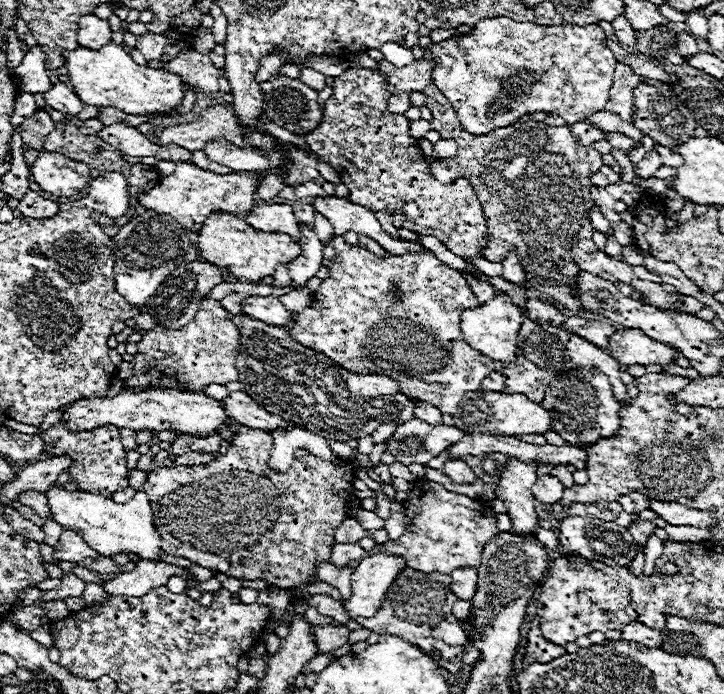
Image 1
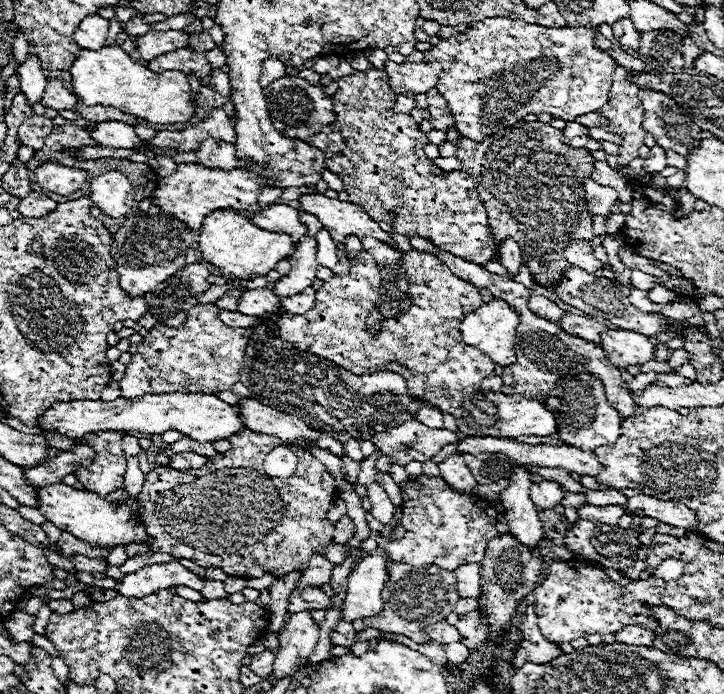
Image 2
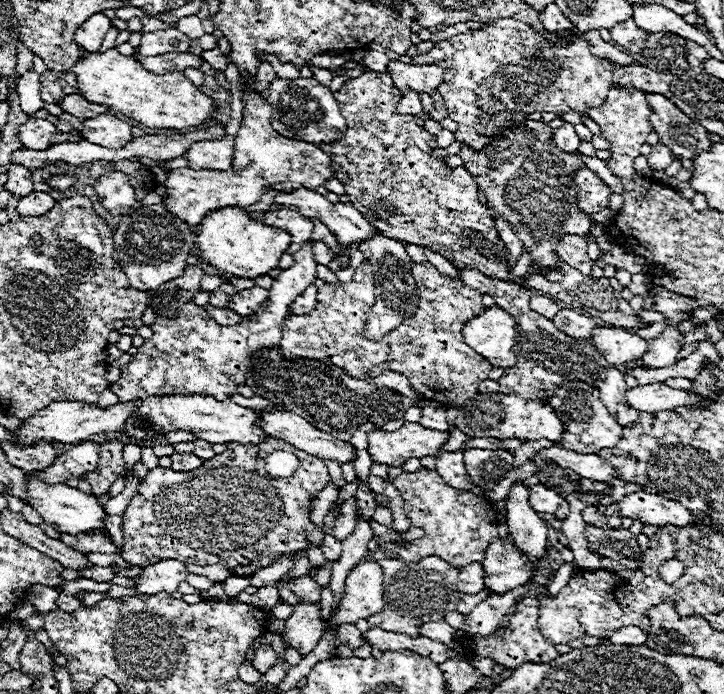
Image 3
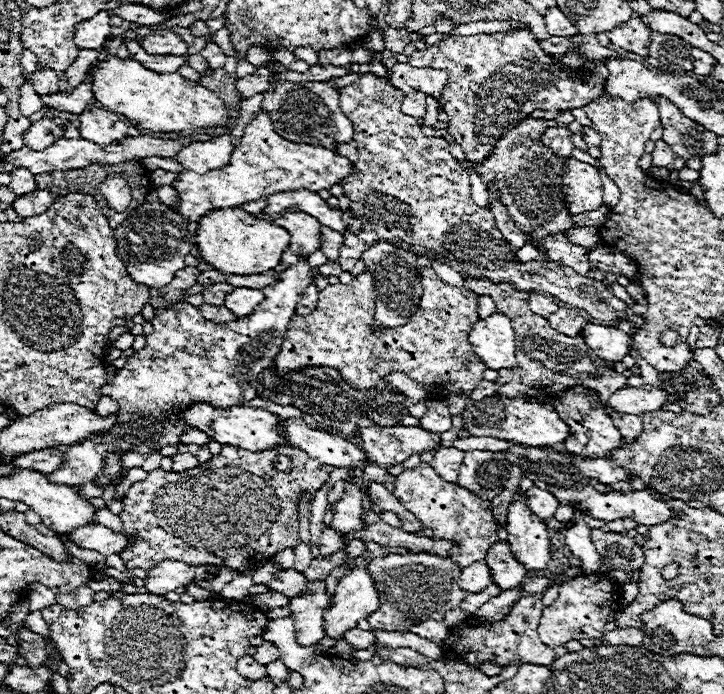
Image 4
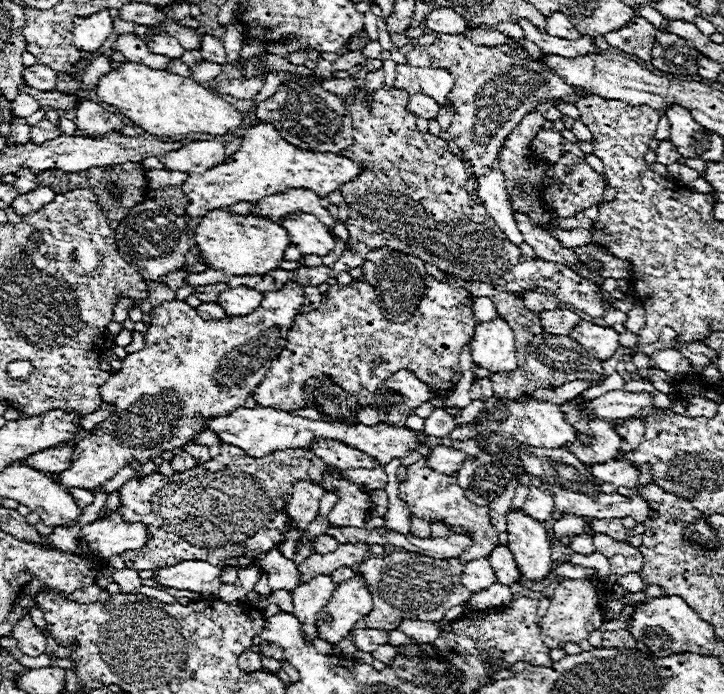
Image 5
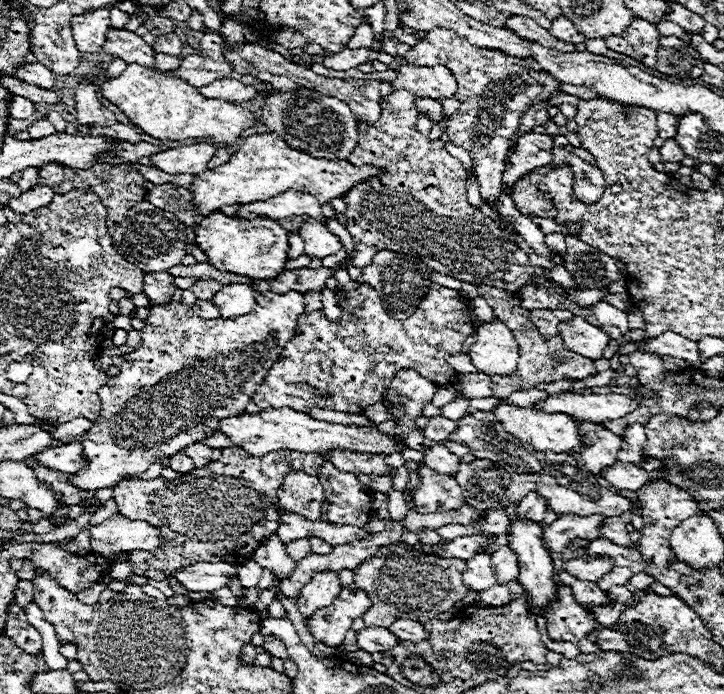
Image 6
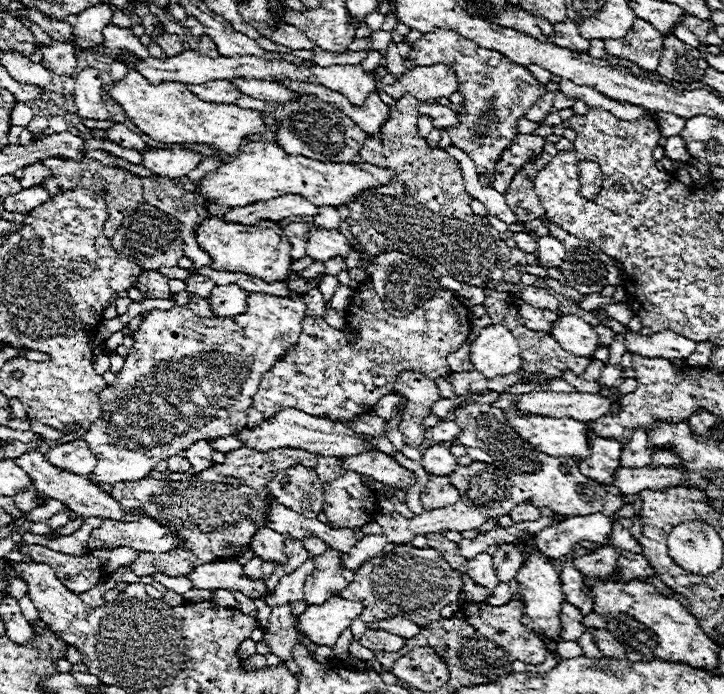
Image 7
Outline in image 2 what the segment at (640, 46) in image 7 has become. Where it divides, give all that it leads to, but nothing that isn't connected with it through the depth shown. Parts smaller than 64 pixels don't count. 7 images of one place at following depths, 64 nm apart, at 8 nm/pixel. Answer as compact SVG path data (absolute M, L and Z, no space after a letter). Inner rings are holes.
M624 18L624 20L620 20L620 22L614 22L612 32L614 32L614 38L616 38L622 46L628 46L628 48L632 48L632 50L638 50L638 46L640 46L640 34L642 34L642 32L638 32L638 30L634 28L632 20Z

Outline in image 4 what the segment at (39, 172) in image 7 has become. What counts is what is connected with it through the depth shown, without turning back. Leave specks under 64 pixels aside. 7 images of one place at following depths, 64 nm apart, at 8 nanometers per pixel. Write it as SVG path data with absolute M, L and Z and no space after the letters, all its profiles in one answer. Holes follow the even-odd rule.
M20 168L20 170L12 170L10 176L12 176L12 182L8 184L8 188L10 188L14 194L20 196L20 194L28 194L28 192L36 190L34 174L32 174L30 170L24 170L24 168Z

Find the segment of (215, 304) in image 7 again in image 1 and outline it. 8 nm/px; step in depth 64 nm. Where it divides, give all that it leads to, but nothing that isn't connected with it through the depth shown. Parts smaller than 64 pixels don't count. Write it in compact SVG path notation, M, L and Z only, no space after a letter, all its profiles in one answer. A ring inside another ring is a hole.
M248 296L242 300L242 314L260 318L272 326L284 326L292 320L292 314L280 304L276 296Z

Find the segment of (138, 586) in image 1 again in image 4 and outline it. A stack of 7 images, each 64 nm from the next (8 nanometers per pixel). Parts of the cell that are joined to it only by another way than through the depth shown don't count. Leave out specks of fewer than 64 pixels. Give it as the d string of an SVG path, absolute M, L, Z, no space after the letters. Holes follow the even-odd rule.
M164 560L160 562L160 566L148 570L148 578L146 578L146 588L152 594L166 594L166 592L176 592L176 588L180 586L190 586L192 580L202 582L202 580L214 580L216 576L210 574L210 566L208 564L186 564L186 562L170 562Z

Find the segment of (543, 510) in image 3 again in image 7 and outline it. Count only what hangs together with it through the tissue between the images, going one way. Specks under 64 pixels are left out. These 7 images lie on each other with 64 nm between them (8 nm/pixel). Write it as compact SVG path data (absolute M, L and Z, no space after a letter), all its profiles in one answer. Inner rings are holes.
M520 504L520 506L512 508L508 512L508 516L512 518L512 522L532 522L532 520L540 518L540 510L532 504Z

